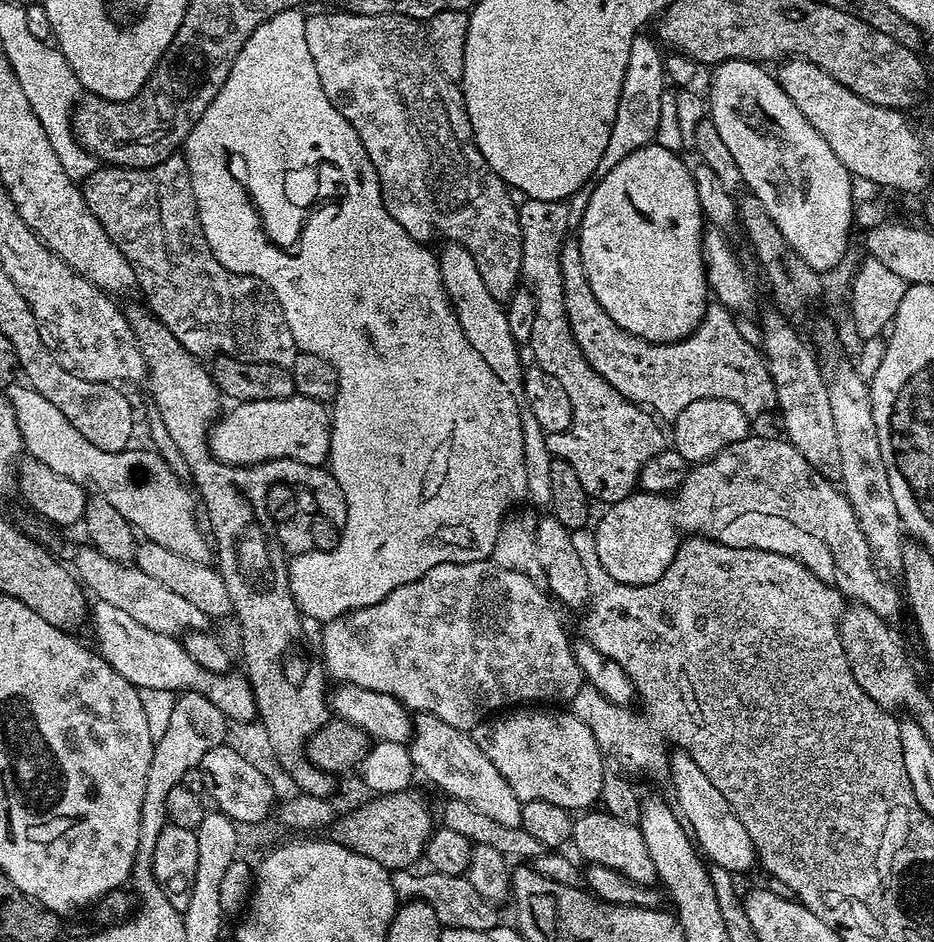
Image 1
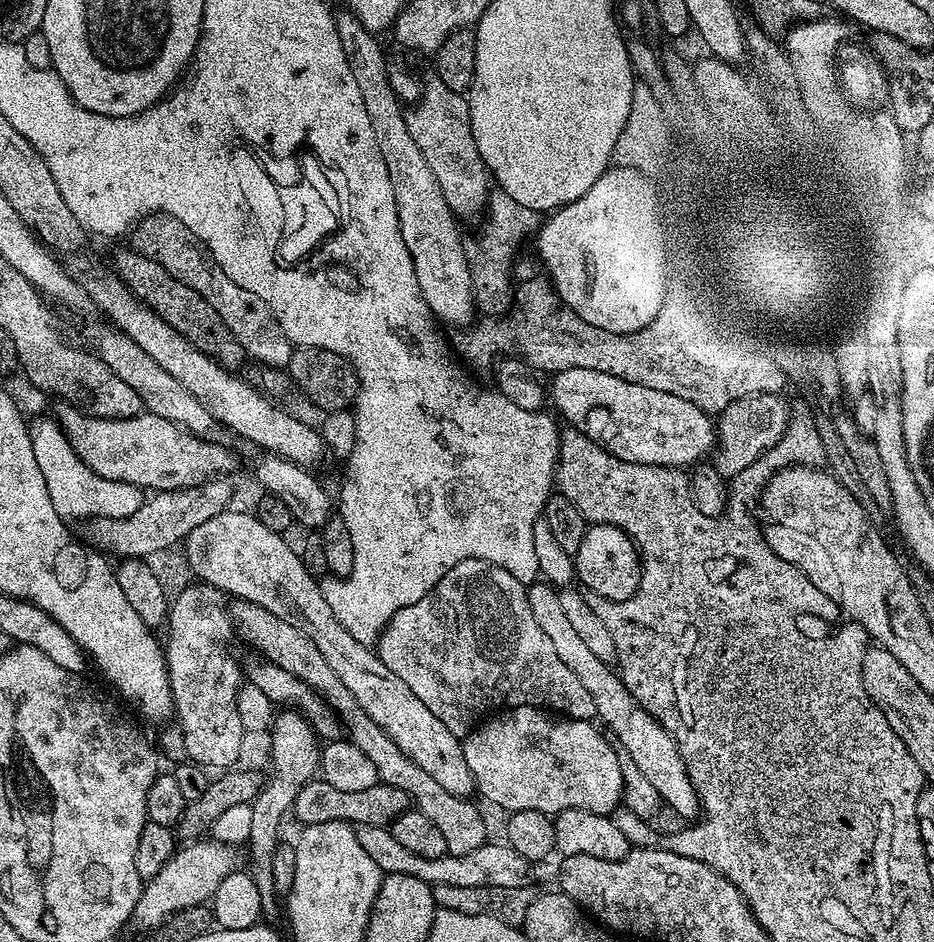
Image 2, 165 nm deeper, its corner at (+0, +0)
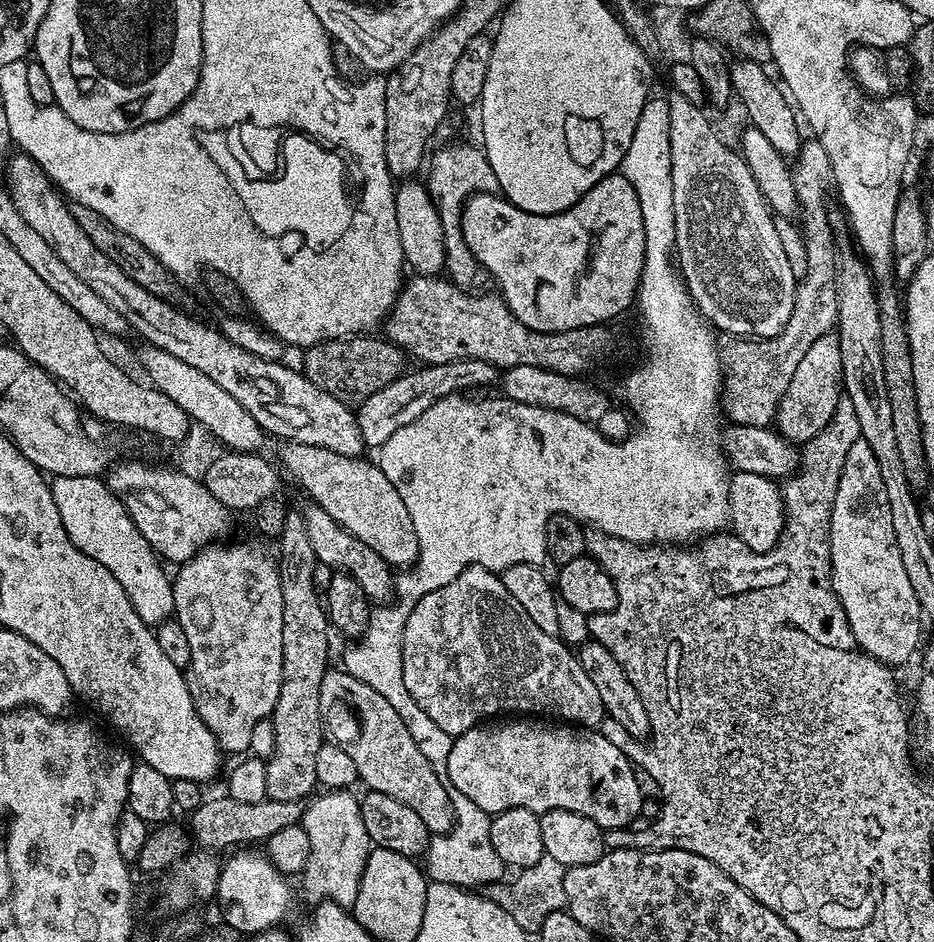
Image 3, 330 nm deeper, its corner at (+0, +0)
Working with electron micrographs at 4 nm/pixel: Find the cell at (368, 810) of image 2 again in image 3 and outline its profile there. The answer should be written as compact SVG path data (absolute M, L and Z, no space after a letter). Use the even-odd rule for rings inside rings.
M229 796L209 797L198 810L191 813L188 828L197 847L208 852L219 852L228 847L250 846L252 842L265 843L280 830L298 824L303 819L303 809L303 803L297 800L278 802L266 798L262 803L244 803Z

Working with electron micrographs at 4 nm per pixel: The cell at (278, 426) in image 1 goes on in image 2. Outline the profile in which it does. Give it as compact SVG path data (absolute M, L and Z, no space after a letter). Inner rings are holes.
M67 402L57 403L55 419L58 421L60 429L66 434L66 438L70 442L70 446L76 451L80 457L84 459L84 464L90 466L96 474L111 480L122 480L127 484L132 484L135 488L141 490L151 490L153 493L165 492L166 490L178 490L179 488L189 488L190 486L198 486L202 482L219 477L232 464L232 452L228 448L223 448L222 445L216 444L215 439L205 438L202 436L195 436L192 432L187 432L185 428L179 428L174 422L166 422L166 418L158 418L158 414L144 410L138 416L131 416L125 420L111 420L110 418L102 418L101 416L93 416L87 411L81 410L77 405L69 404Z

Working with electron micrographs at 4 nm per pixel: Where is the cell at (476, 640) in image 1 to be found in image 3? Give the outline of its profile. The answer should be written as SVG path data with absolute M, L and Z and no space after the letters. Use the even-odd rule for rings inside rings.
M471 564L466 570L462 570L462 574L458 574L458 578L454 578L454 582L446 582L446 586L426 594L426 598L422 598L416 603L410 618L406 618L406 630L402 638L402 678L406 678L406 690L410 690L410 694L418 702L418 706L422 706L422 710L426 710L426 714L430 714L434 723L442 726L442 730L446 730L446 734L450 734L453 738L461 736L466 730L487 721L484 720L487 716L496 716L499 712L512 712L508 714L541 712L544 715L541 717L555 718L557 721L589 730L599 729L606 720L602 698L598 698L598 689L594 686L594 682L590 682L586 670L582 670L577 653L563 640L546 634L546 630L538 630L538 626L534 626L534 622L530 622L530 618L526 618L526 610L522 610L522 606L518 606L518 602L514 602L514 598L510 598L510 590L506 590L503 579L497 573L477 564Z

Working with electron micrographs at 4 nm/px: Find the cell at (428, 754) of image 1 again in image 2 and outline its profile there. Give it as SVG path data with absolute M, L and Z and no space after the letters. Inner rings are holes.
M225 510L214 514L210 522L202 522L202 526L194 526L190 534L182 541L184 560L193 572L197 581L212 584L220 592L231 594L238 600L249 600L252 604L270 610L270 614L278 614L290 626L298 626L314 646L318 646L322 658L326 658L330 670L338 674L342 686L354 694L358 706L388 737L430 778L434 778L450 794L471 797L476 792L476 783L470 774L470 766L466 766L464 745L461 737L456 736L430 710L426 710L421 702L386 666L379 655L369 645L358 642L358 638L350 635L350 630L334 618L334 610L330 610L326 598L322 598L320 580L310 575L306 566L300 561L299 551L284 541L281 533L262 526L251 511L232 512Z

